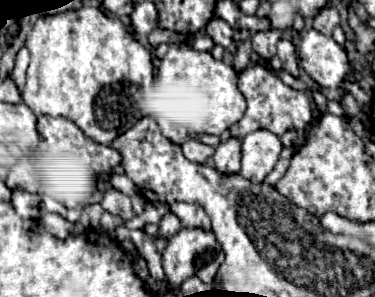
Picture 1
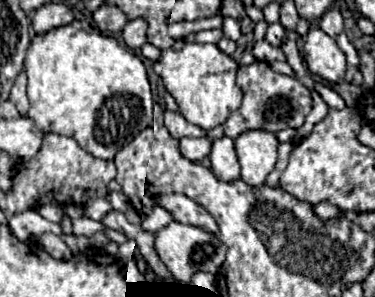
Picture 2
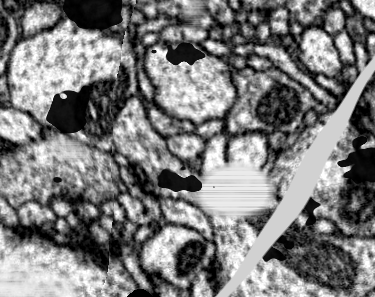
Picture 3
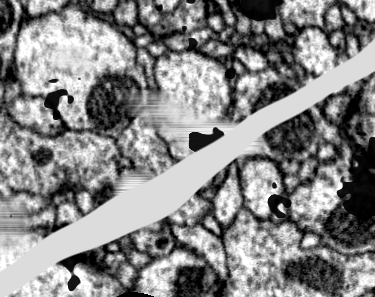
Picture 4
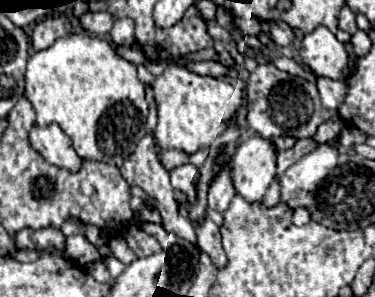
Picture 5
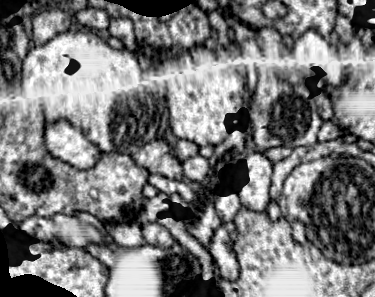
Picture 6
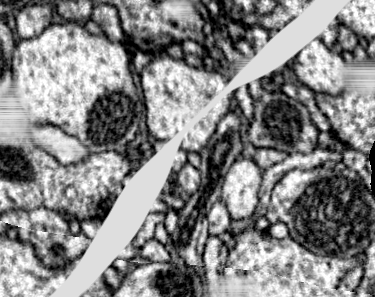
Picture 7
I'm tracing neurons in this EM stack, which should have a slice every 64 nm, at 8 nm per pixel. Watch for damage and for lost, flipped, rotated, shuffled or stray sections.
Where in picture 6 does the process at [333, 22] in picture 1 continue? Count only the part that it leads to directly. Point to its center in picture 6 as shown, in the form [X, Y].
[345, 28]

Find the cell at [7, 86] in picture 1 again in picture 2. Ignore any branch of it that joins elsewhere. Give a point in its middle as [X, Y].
[7, 110]

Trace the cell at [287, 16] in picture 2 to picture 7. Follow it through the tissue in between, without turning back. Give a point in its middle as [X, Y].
[258, 37]

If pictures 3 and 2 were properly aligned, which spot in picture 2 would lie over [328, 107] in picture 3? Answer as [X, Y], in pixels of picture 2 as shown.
[336, 110]

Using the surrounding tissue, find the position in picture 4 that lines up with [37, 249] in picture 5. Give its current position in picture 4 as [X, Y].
[30, 220]

